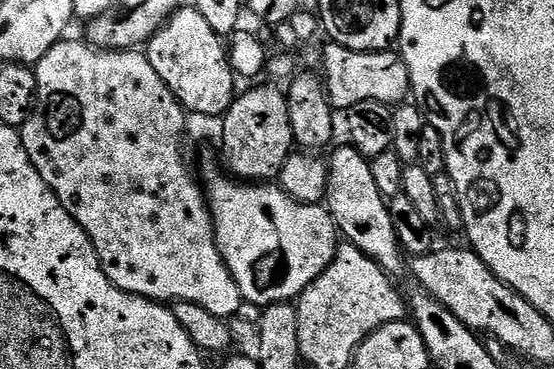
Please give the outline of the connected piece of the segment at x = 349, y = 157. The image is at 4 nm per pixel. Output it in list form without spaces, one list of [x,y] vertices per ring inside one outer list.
[[[348,143],[342,145],[342,149],[334,148],[332,150],[332,153],[334,152],[333,159],[328,162],[329,192],[327,194],[327,208],[329,214],[333,216],[333,222],[337,224],[340,236],[348,244],[354,245],[359,251],[363,251],[363,255],[367,255],[372,259],[390,277],[400,278],[399,275],[404,269],[406,272],[407,257],[395,235],[395,223],[391,223],[389,201],[381,194],[379,187],[375,187],[375,178],[372,177],[371,167],[369,166],[370,158],[364,157],[360,151]]]

